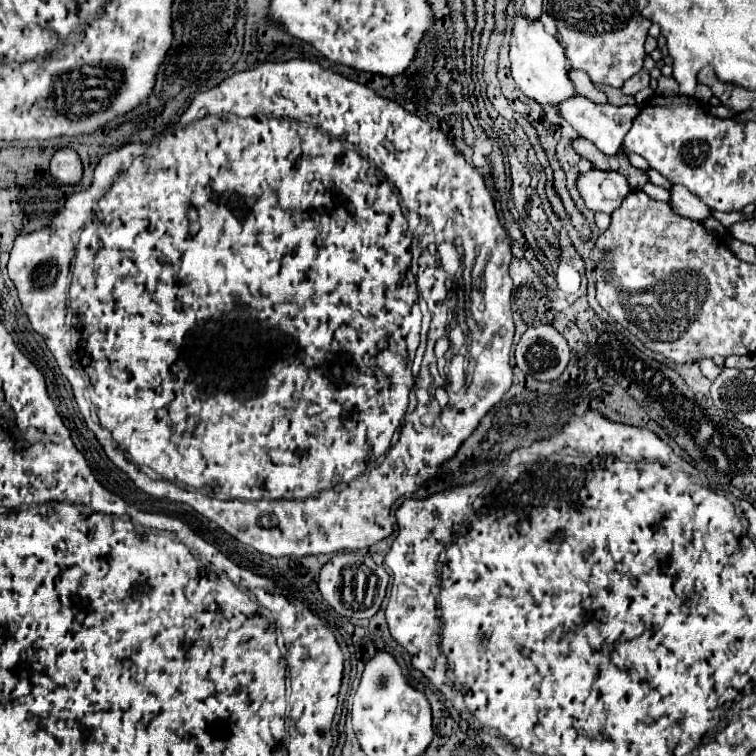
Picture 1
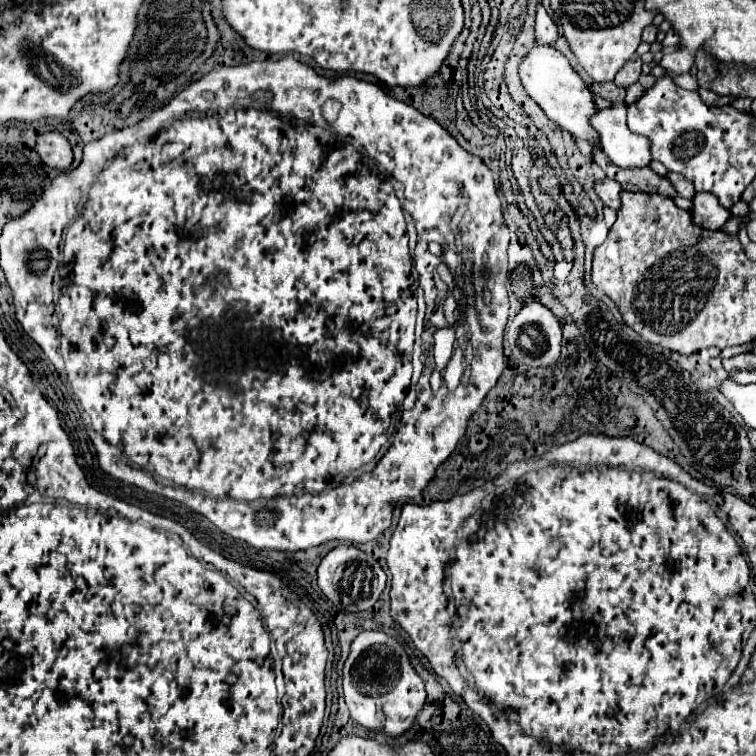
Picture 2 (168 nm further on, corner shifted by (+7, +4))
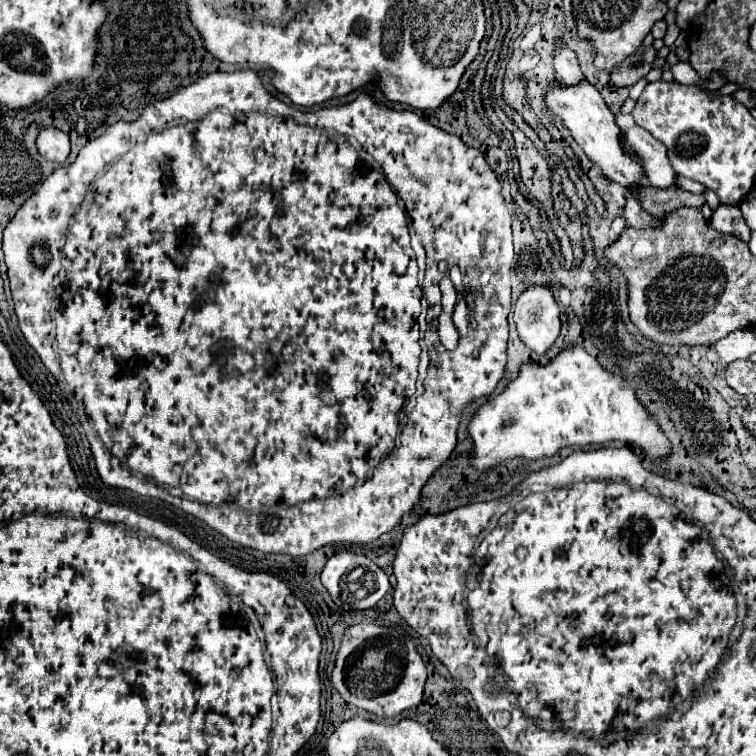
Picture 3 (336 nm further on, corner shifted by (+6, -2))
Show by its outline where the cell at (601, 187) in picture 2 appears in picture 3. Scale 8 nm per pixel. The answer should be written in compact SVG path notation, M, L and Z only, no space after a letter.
M627 198L625 206L623 206L623 214L621 214L627 222L627 226L633 226L633 228L647 228L647 226L653 226L657 224L657 220L653 216L649 216L635 198Z

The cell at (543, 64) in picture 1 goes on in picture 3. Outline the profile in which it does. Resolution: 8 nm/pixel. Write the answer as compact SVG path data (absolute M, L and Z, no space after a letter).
M553 80L545 88L543 102L555 116L561 118L563 126L571 132L575 142L585 150L587 158L595 162L609 180L615 180L625 188L633 188L641 184L641 168L637 160L623 148L621 130L613 122L613 112L607 108L595 86L591 86L587 80L581 80L579 84L571 84L571 86Z

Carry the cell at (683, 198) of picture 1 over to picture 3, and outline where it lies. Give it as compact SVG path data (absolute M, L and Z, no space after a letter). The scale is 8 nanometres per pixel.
M719 204L719 206L713 210L709 224L711 224L711 228L715 228L717 232L737 236L737 238L741 238L743 242L747 242L749 236L751 236L751 230L749 230L749 226L745 224L745 218L743 218L743 214L741 214L741 210L739 210L737 206Z

